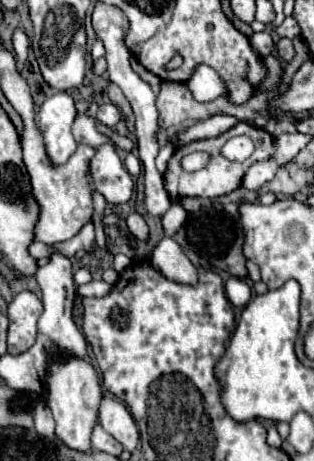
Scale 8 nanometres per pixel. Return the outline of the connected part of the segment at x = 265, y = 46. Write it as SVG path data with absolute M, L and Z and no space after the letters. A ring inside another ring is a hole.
M268 32L252 34L252 36L250 36L250 44L252 44L254 52L256 52L260 58L264 58L264 56L268 56L268 54L274 52L274 42L272 42L272 38L270 38Z

